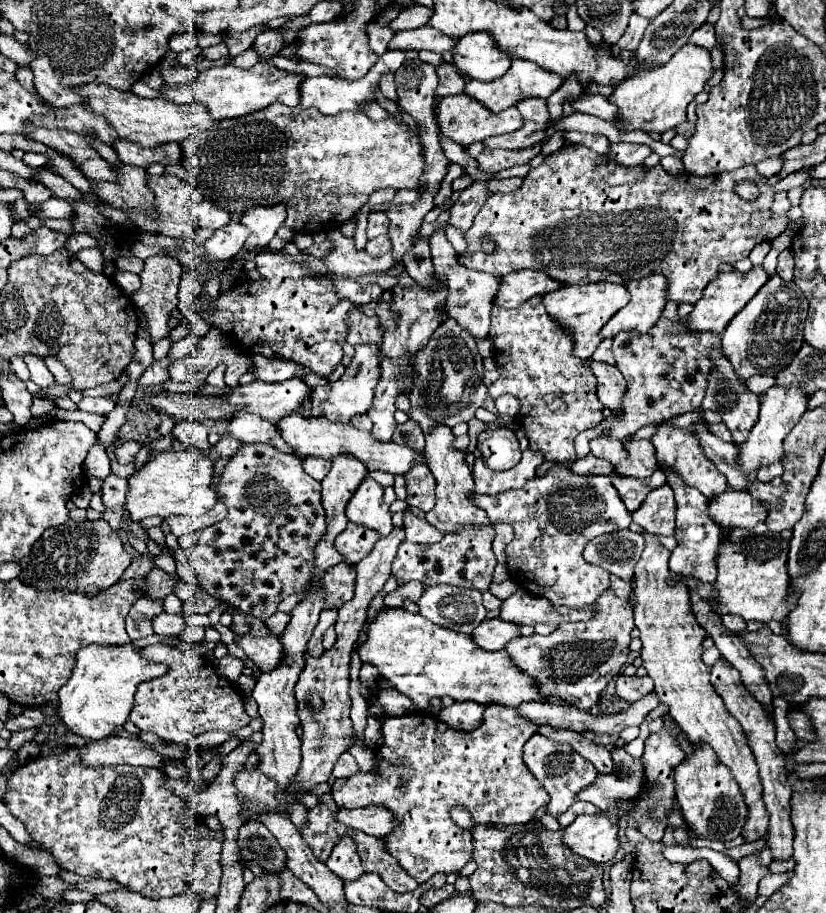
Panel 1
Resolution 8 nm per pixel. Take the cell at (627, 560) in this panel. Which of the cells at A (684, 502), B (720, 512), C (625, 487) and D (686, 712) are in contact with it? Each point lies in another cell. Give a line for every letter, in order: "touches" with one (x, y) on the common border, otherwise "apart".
A: apart
B: apart
C: apart
D: touches (640, 555)

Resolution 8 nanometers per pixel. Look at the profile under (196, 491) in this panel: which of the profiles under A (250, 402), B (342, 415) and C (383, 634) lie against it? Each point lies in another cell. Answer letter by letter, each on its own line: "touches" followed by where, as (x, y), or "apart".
A: apart
B: apart
C: apart

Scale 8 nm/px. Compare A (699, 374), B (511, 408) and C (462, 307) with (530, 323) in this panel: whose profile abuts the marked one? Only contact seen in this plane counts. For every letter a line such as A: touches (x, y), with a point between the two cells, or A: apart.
A: touches (581, 432)
B: touches (516, 398)
C: touches (489, 320)

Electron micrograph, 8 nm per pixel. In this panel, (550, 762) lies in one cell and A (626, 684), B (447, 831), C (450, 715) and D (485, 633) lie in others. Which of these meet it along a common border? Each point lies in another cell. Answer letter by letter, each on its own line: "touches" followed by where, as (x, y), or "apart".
A: apart
B: touches (531, 772)
C: apart
D: apart

